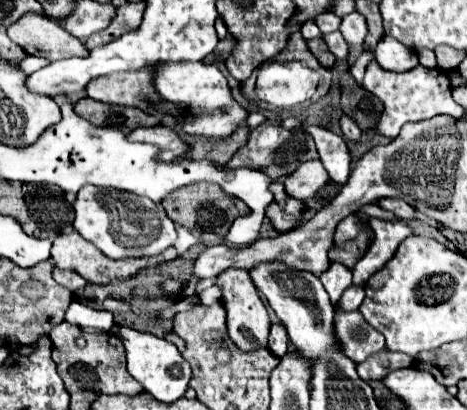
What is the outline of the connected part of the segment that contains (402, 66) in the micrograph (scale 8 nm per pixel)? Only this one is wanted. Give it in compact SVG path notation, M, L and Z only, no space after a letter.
M383 37L379 41L375 49L375 59L383 69L393 73L405 73L419 63L415 51L409 51L405 45L401 45L397 39L391 37Z

